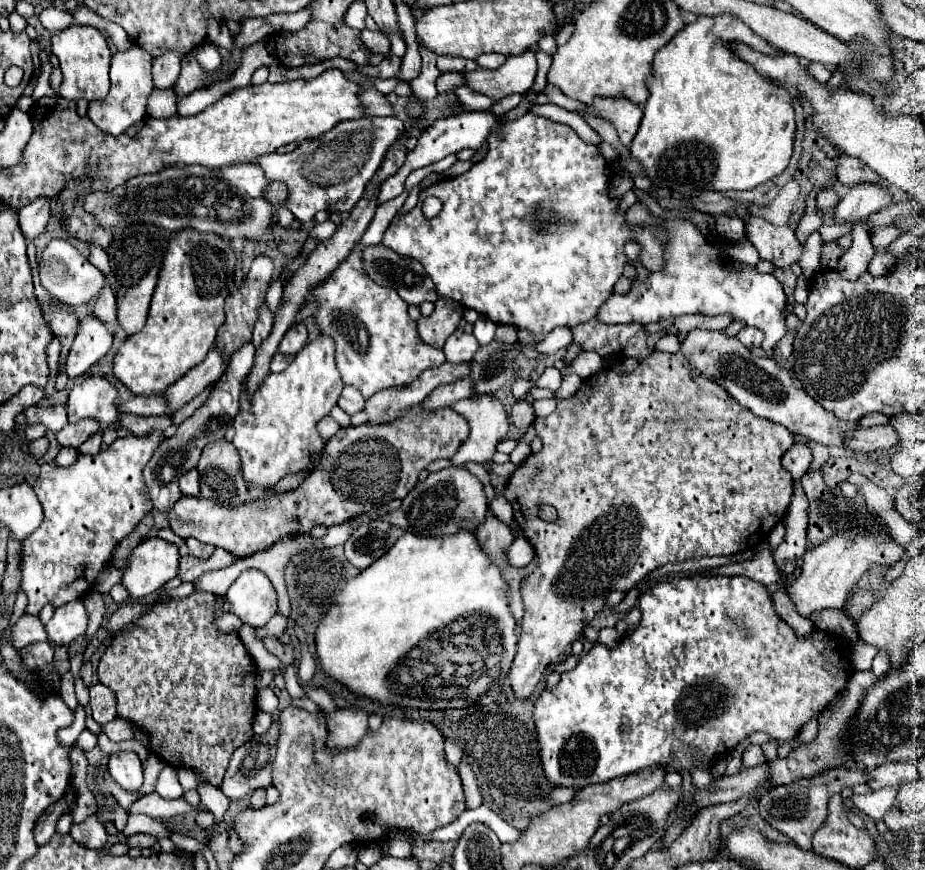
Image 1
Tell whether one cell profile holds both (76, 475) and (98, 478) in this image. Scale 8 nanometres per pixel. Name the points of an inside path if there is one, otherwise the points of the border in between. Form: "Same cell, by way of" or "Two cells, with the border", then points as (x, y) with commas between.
Same cell, by way of (90, 469)

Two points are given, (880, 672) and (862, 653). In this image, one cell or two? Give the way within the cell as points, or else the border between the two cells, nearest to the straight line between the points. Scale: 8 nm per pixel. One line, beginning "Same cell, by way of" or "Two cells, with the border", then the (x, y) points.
Two cells, with the border (871, 670), (872, 662), (874, 661), (874, 658), (876, 657), (876, 654), (879, 651)

